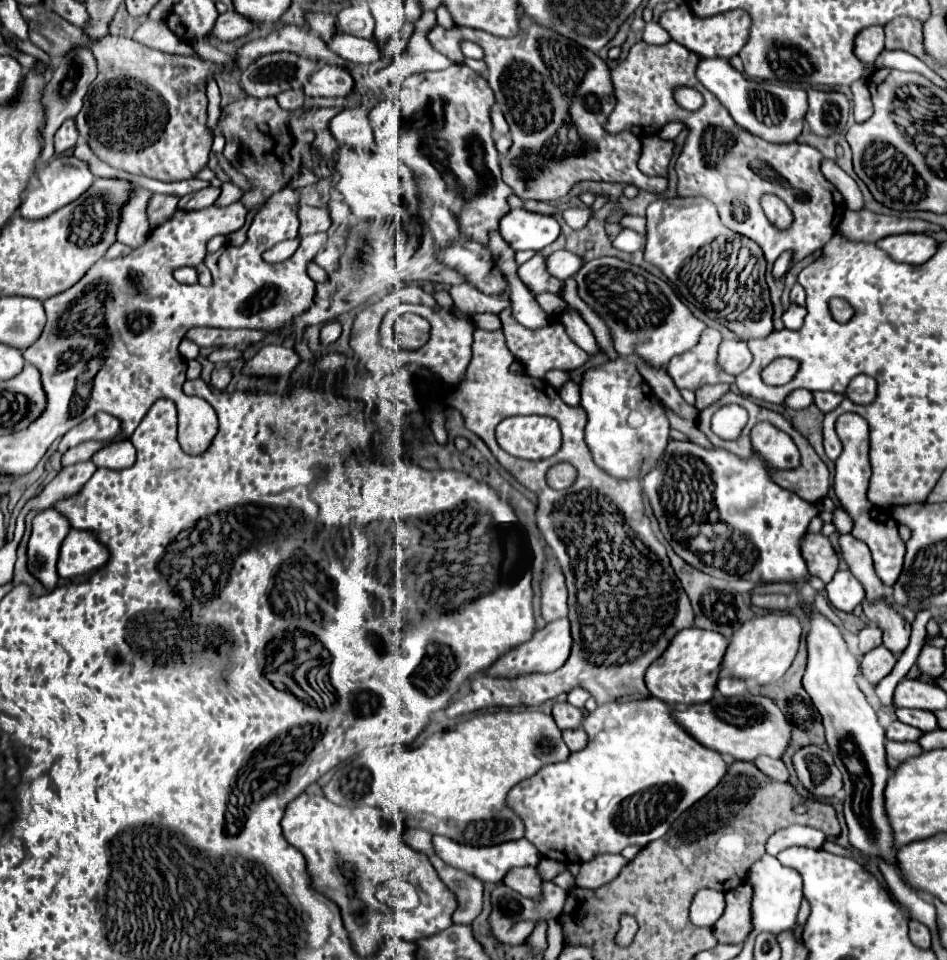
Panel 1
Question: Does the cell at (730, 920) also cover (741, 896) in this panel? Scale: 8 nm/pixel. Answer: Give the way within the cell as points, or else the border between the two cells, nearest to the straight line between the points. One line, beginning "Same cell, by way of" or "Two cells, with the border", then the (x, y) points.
Same cell, by way of (735, 908)

